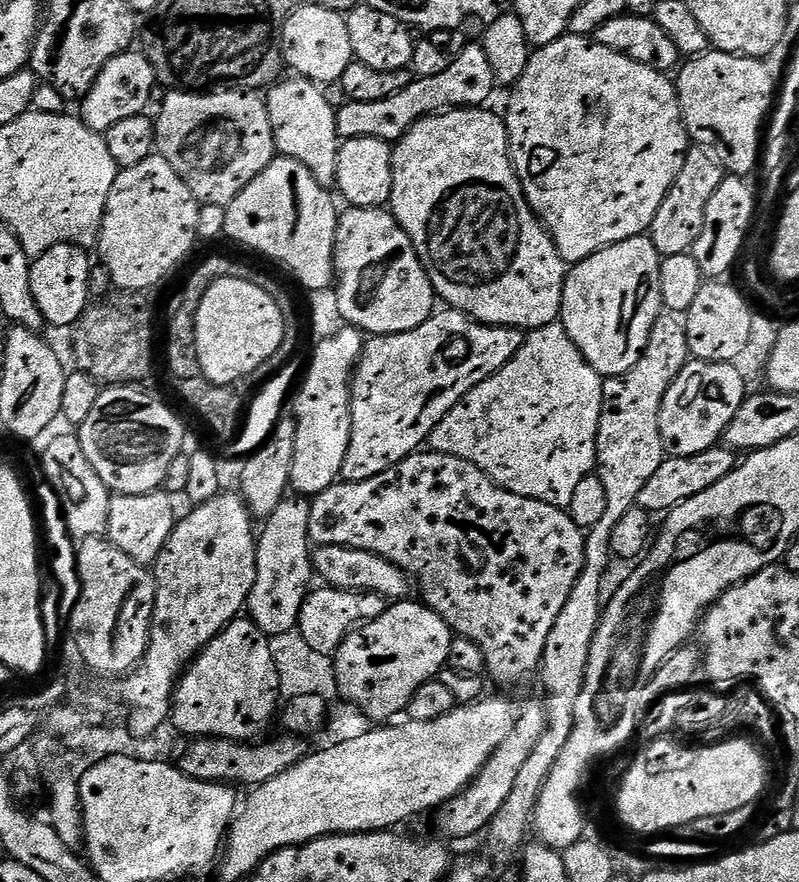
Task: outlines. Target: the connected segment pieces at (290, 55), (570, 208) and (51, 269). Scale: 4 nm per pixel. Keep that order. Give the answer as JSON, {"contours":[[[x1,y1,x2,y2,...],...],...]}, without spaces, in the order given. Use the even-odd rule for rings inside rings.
{"contours":[[[314,2,294,10,280,31,280,54,295,75,321,86,335,85,342,74,346,74,346,66,354,62,347,19,341,13,326,10]],[[565,34,554,42,539,45,529,55,528,65,522,78,518,78,518,82,511,85,512,97,508,100,508,113,503,113,502,119,504,125,508,127,508,150,512,153,512,164,516,168,516,177,520,179,528,205,540,217,540,223,548,229,565,265,580,264,594,253,609,248,611,244,626,242,635,236,643,236,651,229,654,214,658,214,658,206,662,206,670,186,674,186,674,178,678,178,682,170,682,162,690,147,690,137,688,131,684,129,684,119,680,113,680,96,676,92,675,83,668,79,665,73,650,66,642,66,596,43,595,39]],[[59,244,31,261,30,290,34,294,34,302,38,302,38,310,49,325,71,329,84,309,89,307,88,283,93,261,88,260,88,255,79,244]]]}

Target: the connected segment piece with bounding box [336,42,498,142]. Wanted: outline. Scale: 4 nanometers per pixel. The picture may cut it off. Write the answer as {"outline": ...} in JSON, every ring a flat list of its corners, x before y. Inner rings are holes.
{"outline":[[468,42,465,48,455,53,454,59,442,74,414,78,406,90,398,90,390,98,382,98,382,102,341,103,336,108,336,125,341,141,354,138,378,138,395,142,400,140,415,124,425,116,434,116,441,112,457,108,478,108,487,105,492,91,498,88,494,70,490,70,490,58,486,58,483,43]]}

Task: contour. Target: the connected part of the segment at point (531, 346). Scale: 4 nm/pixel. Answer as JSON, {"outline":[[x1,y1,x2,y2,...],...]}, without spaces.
{"outline":[[547,324,533,328,521,346,486,382,470,390,438,422,430,437,430,448,454,458,462,458,482,470,500,487,518,496,532,498,555,508,567,509,570,498,582,478,593,475,596,468,596,439,602,414,605,377,599,376,586,362,582,350,574,346,563,324]]}

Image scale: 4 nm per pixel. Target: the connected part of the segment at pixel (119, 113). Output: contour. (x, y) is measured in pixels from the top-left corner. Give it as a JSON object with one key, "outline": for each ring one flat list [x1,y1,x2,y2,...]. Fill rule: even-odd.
{"outline":[[143,51,122,52,106,64,94,86,83,96,79,115,84,125,101,134,108,132,110,126,123,122,125,118,134,118,145,111,152,100,152,91,158,88,156,72]]}

